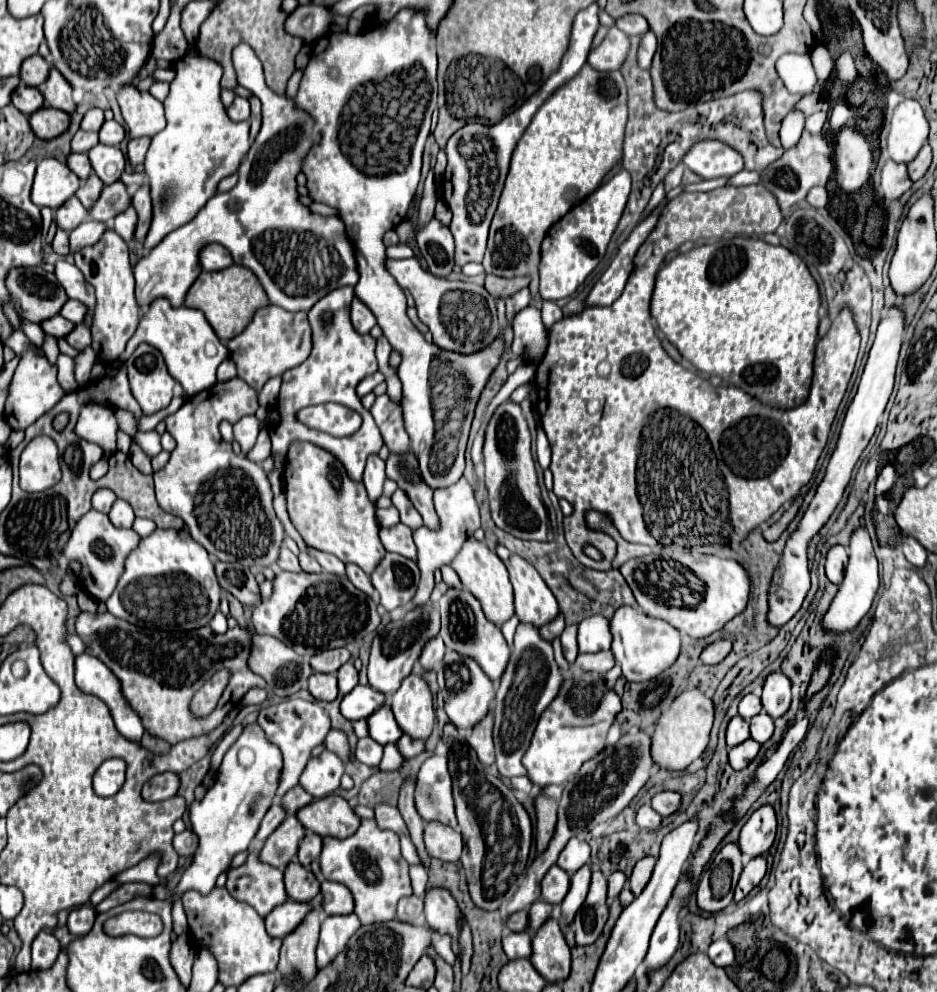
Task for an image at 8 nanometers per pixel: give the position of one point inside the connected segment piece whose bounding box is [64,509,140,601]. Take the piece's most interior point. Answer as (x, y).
(102, 548)

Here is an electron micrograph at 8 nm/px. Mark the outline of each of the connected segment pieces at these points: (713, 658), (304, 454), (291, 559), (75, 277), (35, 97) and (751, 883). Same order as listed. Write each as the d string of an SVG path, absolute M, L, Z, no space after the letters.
M718 639L718 641L710 643L710 645L702 651L700 661L706 663L706 665L716 665L716 663L720 663L720 661L726 657L726 653L730 653L730 641Z
M294 443L288 451L286 467L288 473L284 481L288 513L308 545L334 553L344 563L356 563L366 573L376 569L386 551L416 559L412 530L401 522L390 528L380 528L376 521L376 507L370 503L364 485L350 481L342 463L334 455L312 443Z
M282 547L280 557L278 557L278 567L280 567L282 571L300 571L298 557L296 557L288 547Z
M60 259L56 263L56 277L62 283L62 287L66 289L66 293L68 293L70 299L78 299L78 301L82 301L88 307L88 317L86 317L84 323L90 325L92 311L94 311L94 301L96 301L92 285L84 279L82 271L74 263L68 263L64 259Z
M20 85L20 87L14 91L12 103L14 103L24 115L32 115L32 113L36 113L38 109L44 107L44 95L42 95L42 91L40 91L38 87Z
M758 855L758 857L752 857L746 865L744 865L744 871L742 871L742 877L738 881L738 889L734 893L734 901L740 901L742 897L746 897L766 875L766 855Z

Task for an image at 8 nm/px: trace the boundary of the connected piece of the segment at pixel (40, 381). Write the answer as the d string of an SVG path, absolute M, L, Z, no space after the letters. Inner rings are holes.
M14 331L4 341L4 345L8 345L14 353L20 355L20 363L18 363L16 373L12 377L12 383L10 383L10 397L6 399L6 409L4 409L6 423L12 429L20 429L20 427L32 425L46 411L50 411L66 395L66 391L60 387L60 383L56 379L58 367L56 365L50 365L48 359L40 353L40 349L22 331Z

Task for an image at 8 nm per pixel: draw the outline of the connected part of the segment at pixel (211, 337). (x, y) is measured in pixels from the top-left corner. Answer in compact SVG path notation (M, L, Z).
M162 297L152 301L148 311L144 313L138 331L134 333L132 341L128 343L128 349L126 349L128 355L140 343L154 345L162 353L170 375L184 387L188 397L216 385L216 369L228 357L228 349L218 339L212 325L208 323L208 319L202 315L202 311L184 307L184 305L172 307L172 303Z

